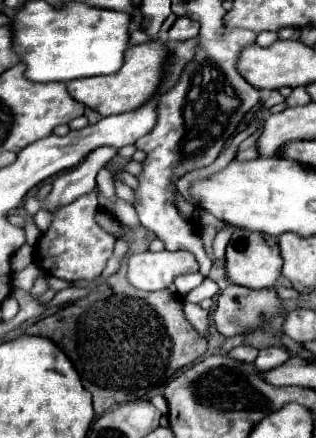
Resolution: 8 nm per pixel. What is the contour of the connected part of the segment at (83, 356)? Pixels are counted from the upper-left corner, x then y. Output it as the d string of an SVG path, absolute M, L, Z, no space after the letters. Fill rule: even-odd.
M124 262L116 274L104 280L86 298L72 302L58 314L40 320L26 330L30 336L42 336L56 342L56 346L60 346L60 350L70 358L82 378L82 386L92 394L96 416L104 414L114 404L124 404L146 396L150 390L172 380L184 366L206 354L206 340L186 320L182 302L178 302L180 296L172 292L140 292L138 300L126 300L126 288L122 288L122 268Z

